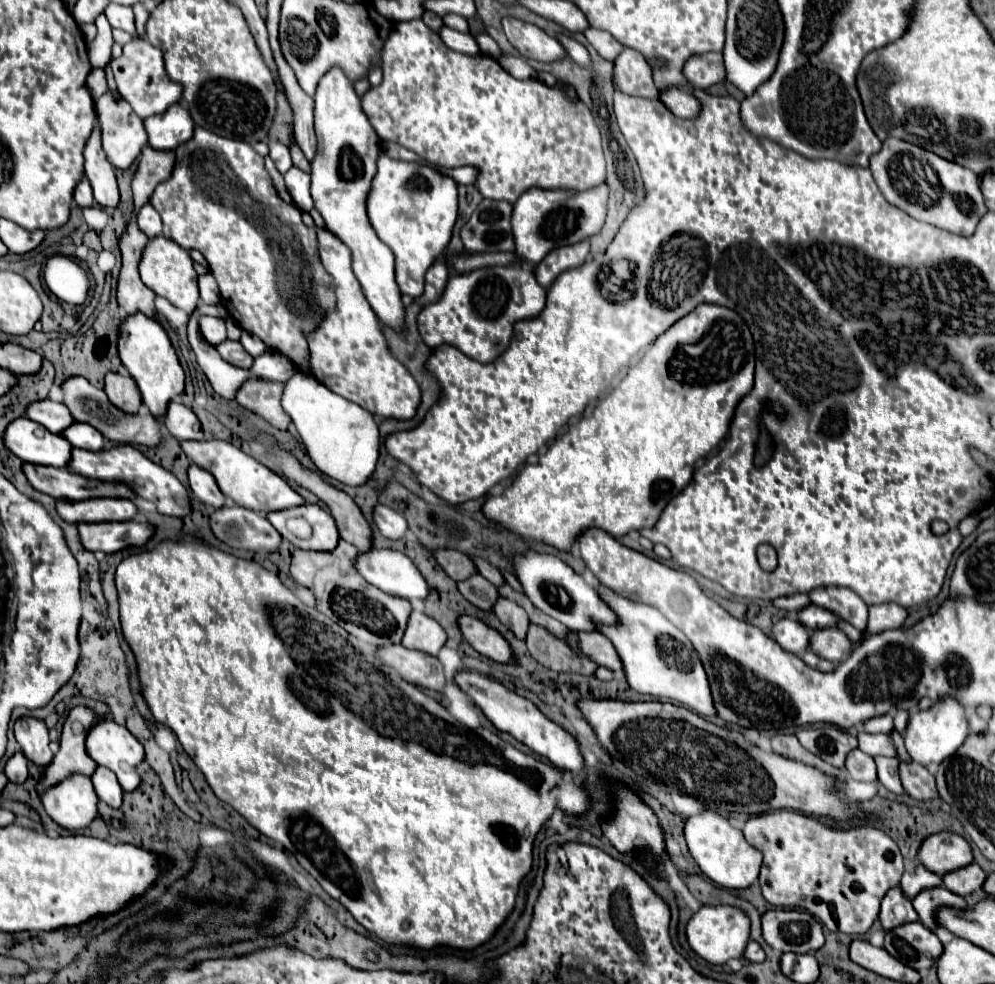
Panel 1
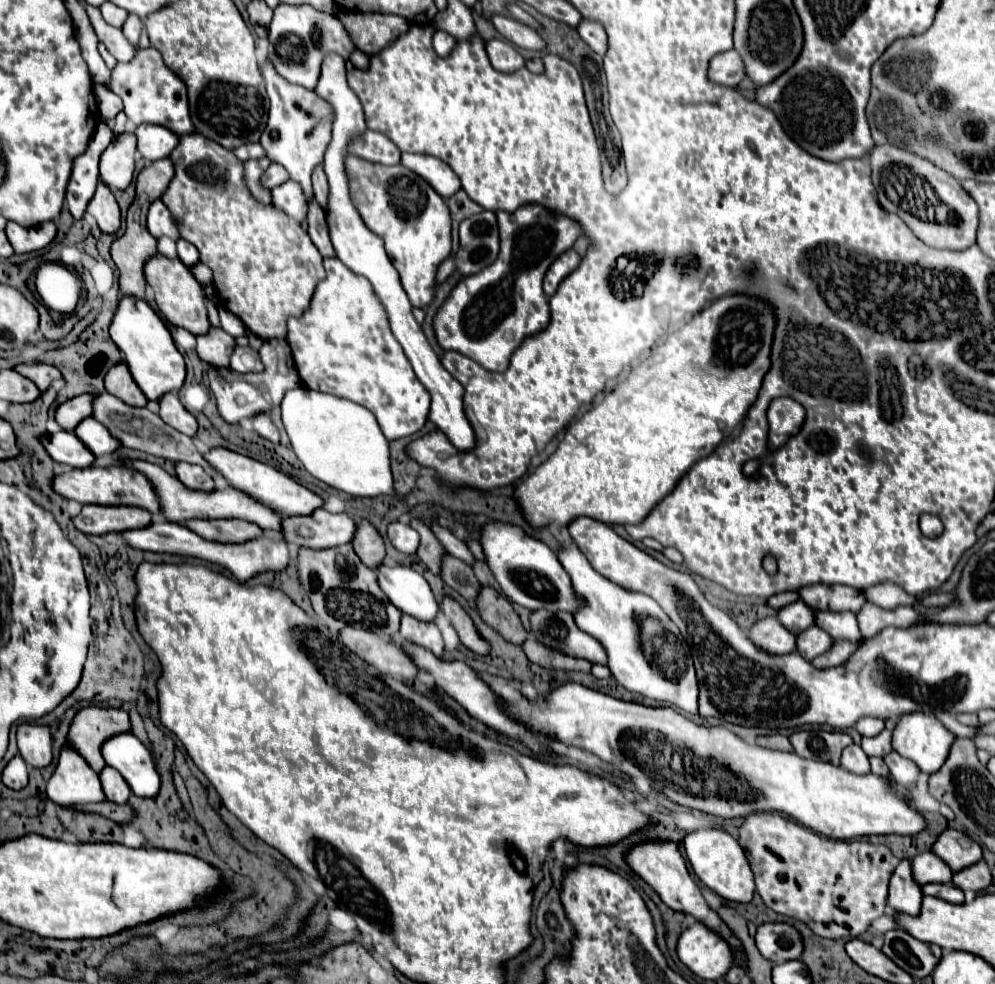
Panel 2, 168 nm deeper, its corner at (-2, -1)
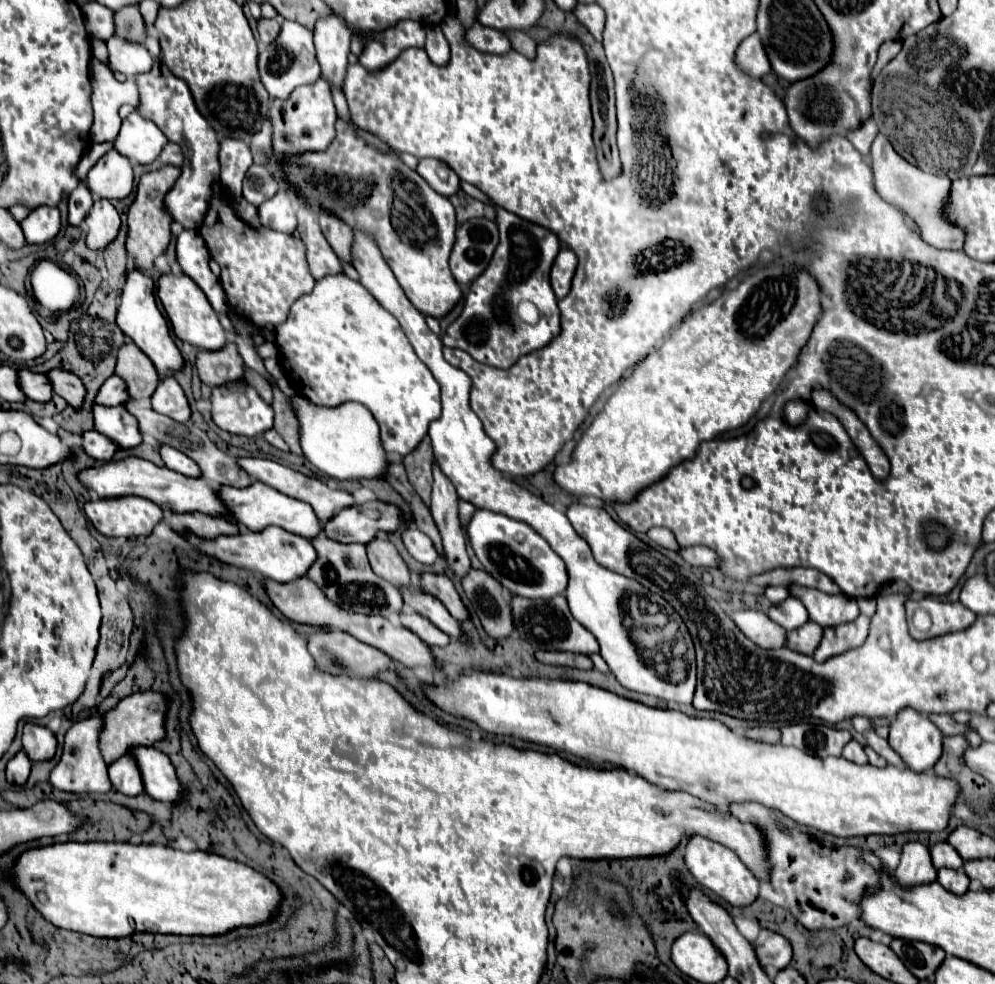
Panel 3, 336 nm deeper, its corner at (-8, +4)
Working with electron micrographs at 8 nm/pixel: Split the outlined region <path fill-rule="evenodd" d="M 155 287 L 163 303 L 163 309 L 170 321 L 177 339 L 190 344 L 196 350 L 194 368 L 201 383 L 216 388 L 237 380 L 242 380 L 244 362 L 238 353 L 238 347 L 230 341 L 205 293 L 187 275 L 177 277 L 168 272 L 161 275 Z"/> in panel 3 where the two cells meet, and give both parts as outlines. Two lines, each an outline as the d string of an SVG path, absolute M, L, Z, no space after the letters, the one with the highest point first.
M171 272L164 273L158 281L158 286L155 289L161 303L163 303L163 309L175 337L190 344L195 350L220 352L220 349L227 345L230 338L218 319L218 313L215 313L201 288L184 274L177 277Z
M228 341L220 352L196 350L194 368L201 383L216 388L237 380L242 380L244 362L235 343Z

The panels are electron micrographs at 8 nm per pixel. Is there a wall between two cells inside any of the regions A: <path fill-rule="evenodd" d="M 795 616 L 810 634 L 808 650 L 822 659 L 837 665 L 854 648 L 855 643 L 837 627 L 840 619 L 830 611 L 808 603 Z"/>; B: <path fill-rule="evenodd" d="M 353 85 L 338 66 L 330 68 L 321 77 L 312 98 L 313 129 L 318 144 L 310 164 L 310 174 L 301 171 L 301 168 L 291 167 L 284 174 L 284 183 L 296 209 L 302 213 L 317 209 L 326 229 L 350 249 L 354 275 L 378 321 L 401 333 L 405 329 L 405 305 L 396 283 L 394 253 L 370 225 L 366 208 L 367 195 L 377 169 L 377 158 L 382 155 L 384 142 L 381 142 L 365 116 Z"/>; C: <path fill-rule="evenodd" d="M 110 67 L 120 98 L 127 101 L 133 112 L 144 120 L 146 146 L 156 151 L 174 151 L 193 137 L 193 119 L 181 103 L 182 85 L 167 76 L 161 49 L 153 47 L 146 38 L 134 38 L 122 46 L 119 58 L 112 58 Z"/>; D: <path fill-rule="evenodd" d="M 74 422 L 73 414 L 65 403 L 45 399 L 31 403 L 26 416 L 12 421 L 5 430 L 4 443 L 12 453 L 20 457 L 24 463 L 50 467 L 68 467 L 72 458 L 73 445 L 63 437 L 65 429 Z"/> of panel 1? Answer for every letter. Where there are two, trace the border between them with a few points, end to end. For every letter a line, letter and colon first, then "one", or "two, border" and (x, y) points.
A: two, border (836, 626), (816, 628), (809, 633)
B: two, border (310, 174), (309, 191), (314, 207)
C: two, border (180, 103), (173, 104), (163, 112), (143, 119)
D: two, border (25, 416), (42, 424), (49, 431), (61, 434)

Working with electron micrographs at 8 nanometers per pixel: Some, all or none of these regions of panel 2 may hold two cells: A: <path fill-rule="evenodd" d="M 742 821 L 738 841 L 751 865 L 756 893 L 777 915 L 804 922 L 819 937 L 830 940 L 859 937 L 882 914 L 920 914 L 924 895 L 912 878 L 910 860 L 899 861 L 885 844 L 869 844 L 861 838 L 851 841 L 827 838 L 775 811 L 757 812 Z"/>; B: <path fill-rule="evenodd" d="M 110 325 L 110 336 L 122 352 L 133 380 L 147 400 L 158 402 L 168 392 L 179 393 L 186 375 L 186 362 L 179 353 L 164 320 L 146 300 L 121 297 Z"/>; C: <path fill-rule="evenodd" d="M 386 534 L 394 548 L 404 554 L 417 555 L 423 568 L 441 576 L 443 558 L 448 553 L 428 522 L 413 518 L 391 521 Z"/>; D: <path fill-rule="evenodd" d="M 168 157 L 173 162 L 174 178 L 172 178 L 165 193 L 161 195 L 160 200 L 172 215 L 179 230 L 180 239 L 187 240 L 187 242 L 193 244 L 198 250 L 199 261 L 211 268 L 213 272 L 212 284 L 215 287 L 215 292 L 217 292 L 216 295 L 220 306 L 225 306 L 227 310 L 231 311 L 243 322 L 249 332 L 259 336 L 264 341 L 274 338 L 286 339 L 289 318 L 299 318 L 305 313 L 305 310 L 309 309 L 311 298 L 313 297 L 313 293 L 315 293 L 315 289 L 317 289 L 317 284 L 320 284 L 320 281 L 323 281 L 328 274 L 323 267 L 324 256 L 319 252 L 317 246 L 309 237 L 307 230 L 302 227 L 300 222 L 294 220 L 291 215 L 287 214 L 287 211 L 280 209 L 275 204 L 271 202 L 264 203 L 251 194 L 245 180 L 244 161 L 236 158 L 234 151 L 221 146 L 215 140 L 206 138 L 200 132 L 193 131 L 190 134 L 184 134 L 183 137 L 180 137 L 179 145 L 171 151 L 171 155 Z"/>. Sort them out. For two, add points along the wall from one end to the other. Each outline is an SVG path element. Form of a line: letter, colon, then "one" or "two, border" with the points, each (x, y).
A: two, border (900, 861), (894, 867), (888, 879), (887, 912)
B: one
C: two, border (407, 519), (407, 522), (419, 537), (416, 554)
D: one

